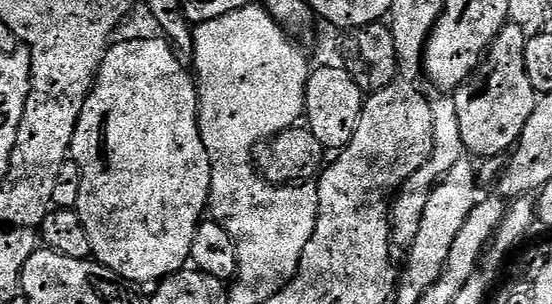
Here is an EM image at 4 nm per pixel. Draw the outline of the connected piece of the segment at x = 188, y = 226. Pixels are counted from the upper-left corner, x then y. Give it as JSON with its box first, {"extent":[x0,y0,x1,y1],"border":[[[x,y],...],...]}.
{"extent":[70,35,212,287],"border":[[[162,35],[138,37],[135,41],[122,41],[119,45],[118,42],[111,44],[104,55],[102,66],[98,68],[98,75],[94,78],[94,88],[90,90],[88,99],[84,103],[84,111],[80,111],[80,119],[76,123],[76,131],[72,135],[70,144],[70,157],[80,167],[82,182],[77,211],[84,223],[84,231],[88,231],[93,260],[108,267],[123,282],[131,281],[134,285],[150,285],[149,287],[157,286],[166,278],[173,277],[174,274],[181,273],[187,268],[192,251],[192,239],[196,239],[196,231],[202,224],[210,204],[212,182],[208,151],[200,139],[198,126],[198,87],[191,70],[182,65],[166,37]]]}

